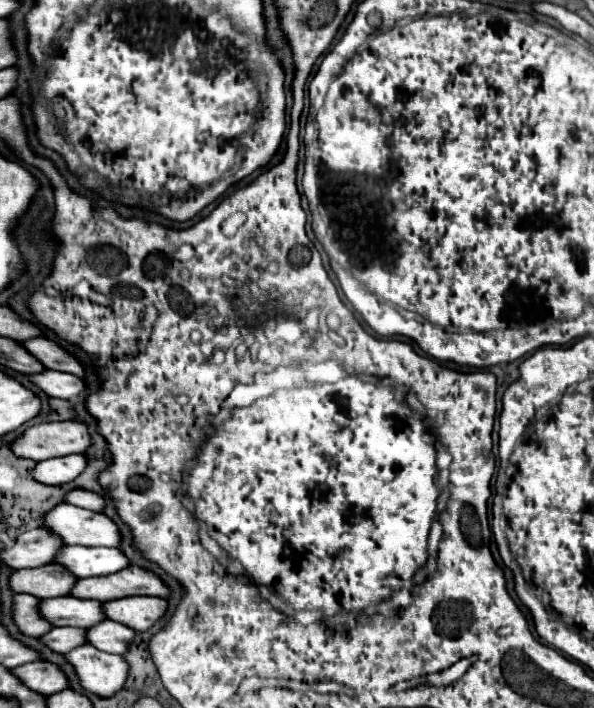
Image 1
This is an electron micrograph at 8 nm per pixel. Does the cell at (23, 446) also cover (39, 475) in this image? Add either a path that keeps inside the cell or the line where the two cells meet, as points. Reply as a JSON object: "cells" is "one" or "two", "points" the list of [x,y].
{"cells":"two","points":[[37,462],[42,462],[46,459],[53,459],[56,457],[65,457],[66,455],[84,454]]}

